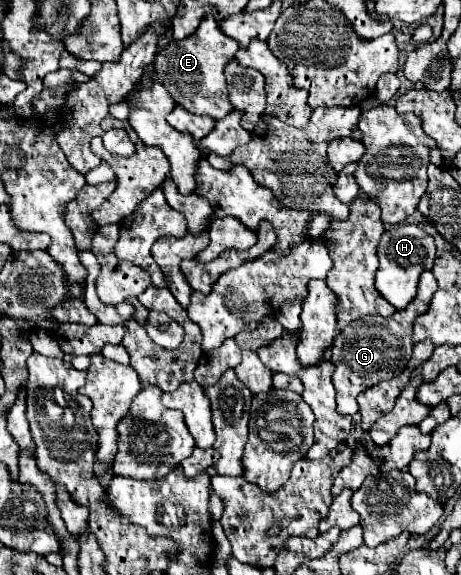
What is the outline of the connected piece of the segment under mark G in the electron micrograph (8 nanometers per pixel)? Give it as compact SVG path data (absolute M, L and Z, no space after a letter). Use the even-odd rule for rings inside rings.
M424 271L418 281L418 293L408 303L408 307L396 311L392 317L380 317L380 315L362 317L358 321L352 321L346 329L340 331L340 335L334 339L334 345L332 345L332 361L336 365L332 383L336 387L338 413L356 415L360 411L356 397L364 389L380 381L392 379L398 373L402 373L402 369L406 369L410 355L412 355L412 345L414 345L412 323L420 313L428 309L434 291L436 291L436 279L430 271Z

